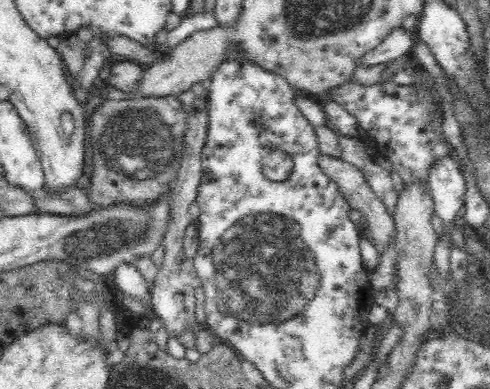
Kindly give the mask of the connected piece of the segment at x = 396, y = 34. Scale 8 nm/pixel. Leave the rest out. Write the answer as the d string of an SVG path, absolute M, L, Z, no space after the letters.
M402 27L394 29L384 40L360 59L360 66L372 67L395 61L404 55L412 55L417 42L414 30Z

